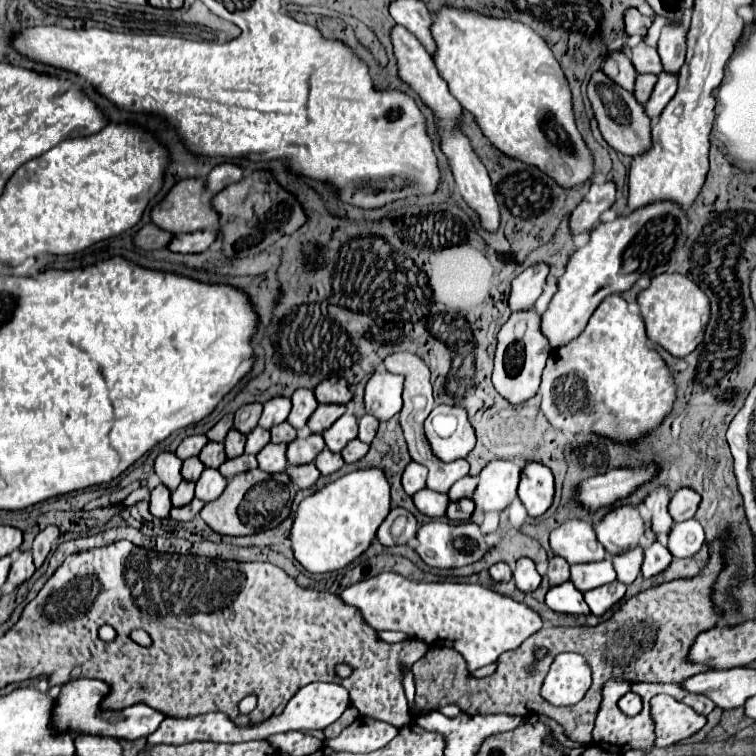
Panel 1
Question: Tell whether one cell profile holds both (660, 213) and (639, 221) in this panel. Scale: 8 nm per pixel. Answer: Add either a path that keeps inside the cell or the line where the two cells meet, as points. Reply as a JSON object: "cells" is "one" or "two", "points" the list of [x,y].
{"cells":"one","points":[[656,212]]}

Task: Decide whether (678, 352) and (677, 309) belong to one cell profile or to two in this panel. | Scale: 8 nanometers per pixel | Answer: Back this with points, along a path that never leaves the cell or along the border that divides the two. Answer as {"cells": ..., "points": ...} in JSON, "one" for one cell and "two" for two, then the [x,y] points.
{"cells":"one","points":[[681,332]]}

